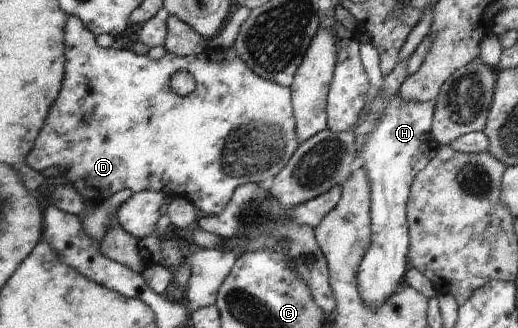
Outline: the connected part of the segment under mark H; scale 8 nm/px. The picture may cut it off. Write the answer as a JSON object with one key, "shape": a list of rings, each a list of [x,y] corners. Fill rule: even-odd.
{"shape":[[[398,93],[387,100],[377,126],[365,138],[361,148],[360,165],[365,170],[371,188],[371,244],[361,261],[356,277],[361,300],[377,310],[403,285],[408,269],[410,236],[406,219],[407,200],[416,174],[419,174],[442,147],[431,134],[435,100],[405,102]]]}

